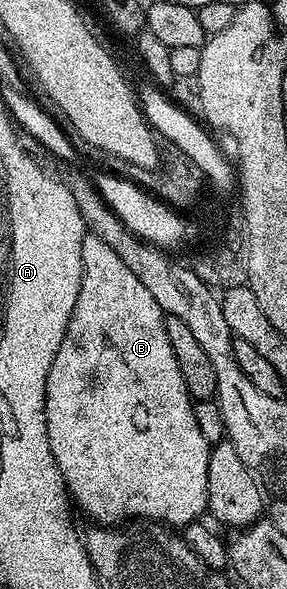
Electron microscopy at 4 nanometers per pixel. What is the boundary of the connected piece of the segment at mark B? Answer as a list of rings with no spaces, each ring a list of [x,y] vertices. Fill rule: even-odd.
[[[90,234],[84,235],[83,245],[81,246],[81,262],[83,263],[83,277],[81,278],[81,290],[77,294],[77,302],[73,306],[73,314],[69,326],[63,335],[61,346],[57,350],[57,354],[53,358],[53,366],[49,370],[49,378],[47,379],[47,397],[45,398],[45,418],[47,419],[47,433],[49,434],[49,450],[53,454],[53,458],[57,462],[57,466],[63,475],[63,483],[69,493],[70,499],[84,512],[87,516],[92,516],[94,523],[99,526],[115,526],[120,522],[130,521],[132,518],[142,518],[145,520],[154,520],[156,524],[166,524],[172,529],[179,530],[188,524],[196,523],[200,519],[199,515],[207,512],[207,471],[209,470],[209,454],[212,445],[207,443],[205,434],[201,434],[201,430],[197,426],[197,418],[193,401],[187,387],[185,386],[185,378],[181,378],[181,366],[177,366],[177,358],[173,358],[173,346],[169,346],[169,334],[167,333],[167,322],[165,314],[161,310],[161,306],[157,306],[157,302],[153,298],[153,294],[149,294],[149,290],[145,290],[145,286],[141,282],[141,278],[137,278],[137,274],[133,274],[133,270],[129,270],[129,266],[125,266],[125,262],[121,262],[121,258],[117,258],[117,253],[112,247],[107,246],[105,242]]]

